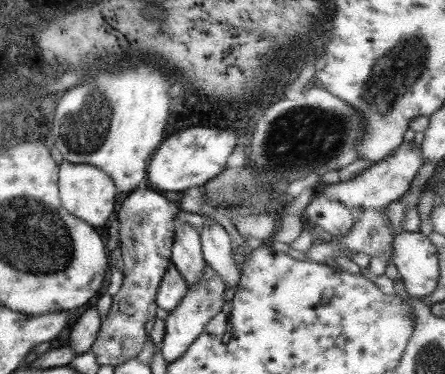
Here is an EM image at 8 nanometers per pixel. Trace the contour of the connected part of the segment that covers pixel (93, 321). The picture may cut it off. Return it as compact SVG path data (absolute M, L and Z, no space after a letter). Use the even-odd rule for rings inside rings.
M95 309L85 310L79 317L73 318L70 335L68 337L69 349L73 355L87 353L97 337L102 317Z

